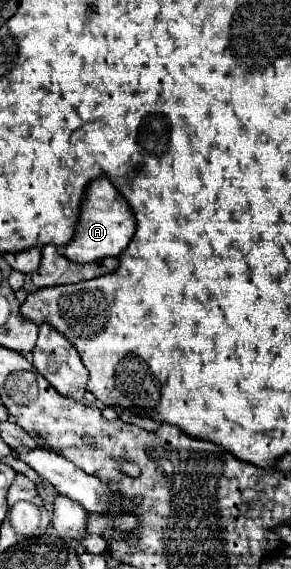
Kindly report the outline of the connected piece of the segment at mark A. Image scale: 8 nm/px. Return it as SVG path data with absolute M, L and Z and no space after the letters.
M97 177L85 189L75 235L61 249L61 253L75 263L93 263L101 257L119 257L129 245L133 233L135 233L135 217L127 201L117 193L117 189L105 177Z

